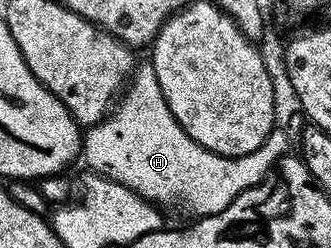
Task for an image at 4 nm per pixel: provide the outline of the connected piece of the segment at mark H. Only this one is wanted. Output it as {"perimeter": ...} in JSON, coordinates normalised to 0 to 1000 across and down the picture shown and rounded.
{"perimeter":[[[441,258],[408,278],[381,359],[369,367],[332,456],[257,528],[245,633],[254,653],[260,637],[260,669],[275,690],[381,750],[453,819],[489,839],[553,831],[568,859],[586,863],[574,871],[619,871],[677,855],[677,839],[689,839],[701,806],[725,790],[725,774],[785,742],[785,726],[798,726],[807,694],[840,657],[867,605],[861,548],[849,540],[849,520],[831,516],[810,565],[798,565],[798,581],[785,581],[773,613],[749,613],[749,629],[680,637],[653,613],[628,613],[613,589],[592,581],[592,565],[580,565],[580,548],[568,548],[556,516],[544,516],[532,468],[520,468],[520,435],[508,435],[508,403],[495,403],[495,371],[483,371],[483,323],[471,323],[462,262]]]}

